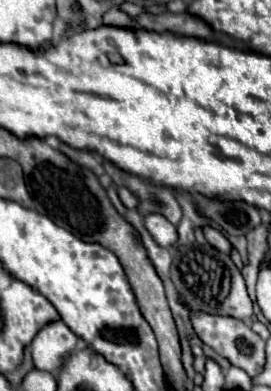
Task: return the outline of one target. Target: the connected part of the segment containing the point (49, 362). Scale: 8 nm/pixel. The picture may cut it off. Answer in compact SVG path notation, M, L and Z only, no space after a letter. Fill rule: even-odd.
M62 319L50 321L44 325L30 343L30 353L34 365L42 371L56 375L64 363L64 359L80 345L78 337L66 327Z

